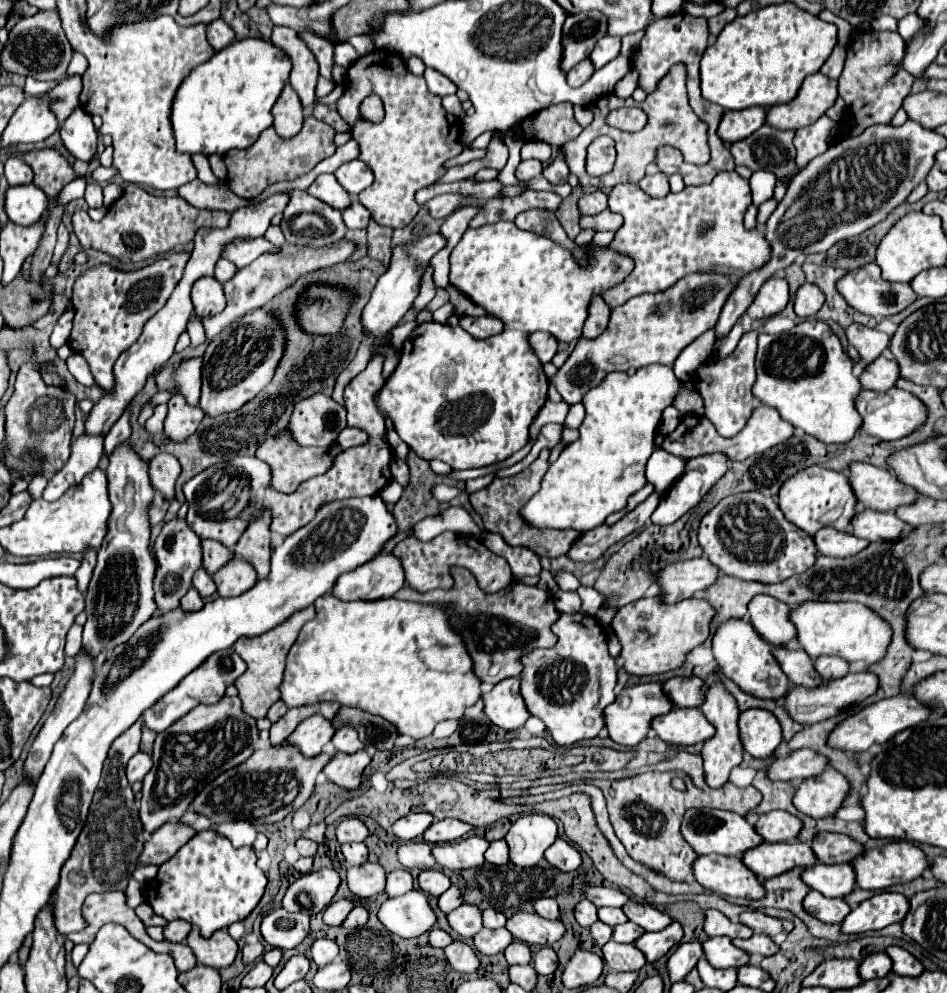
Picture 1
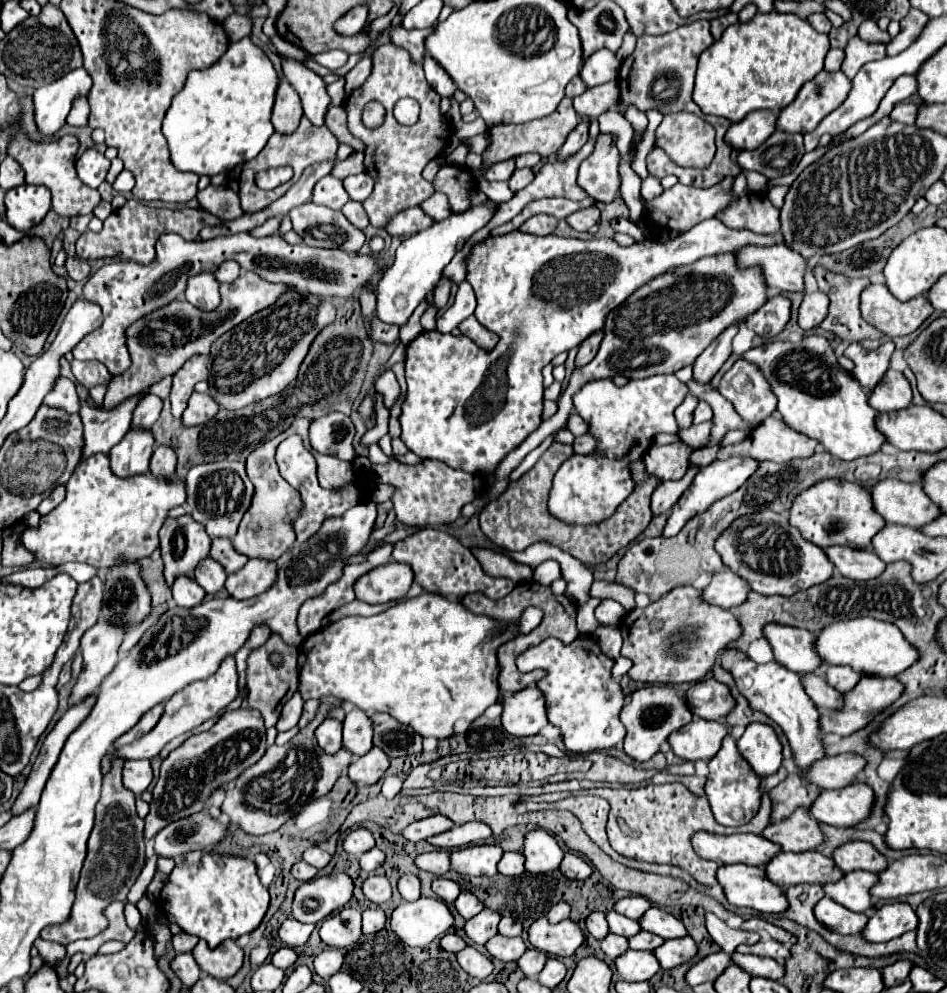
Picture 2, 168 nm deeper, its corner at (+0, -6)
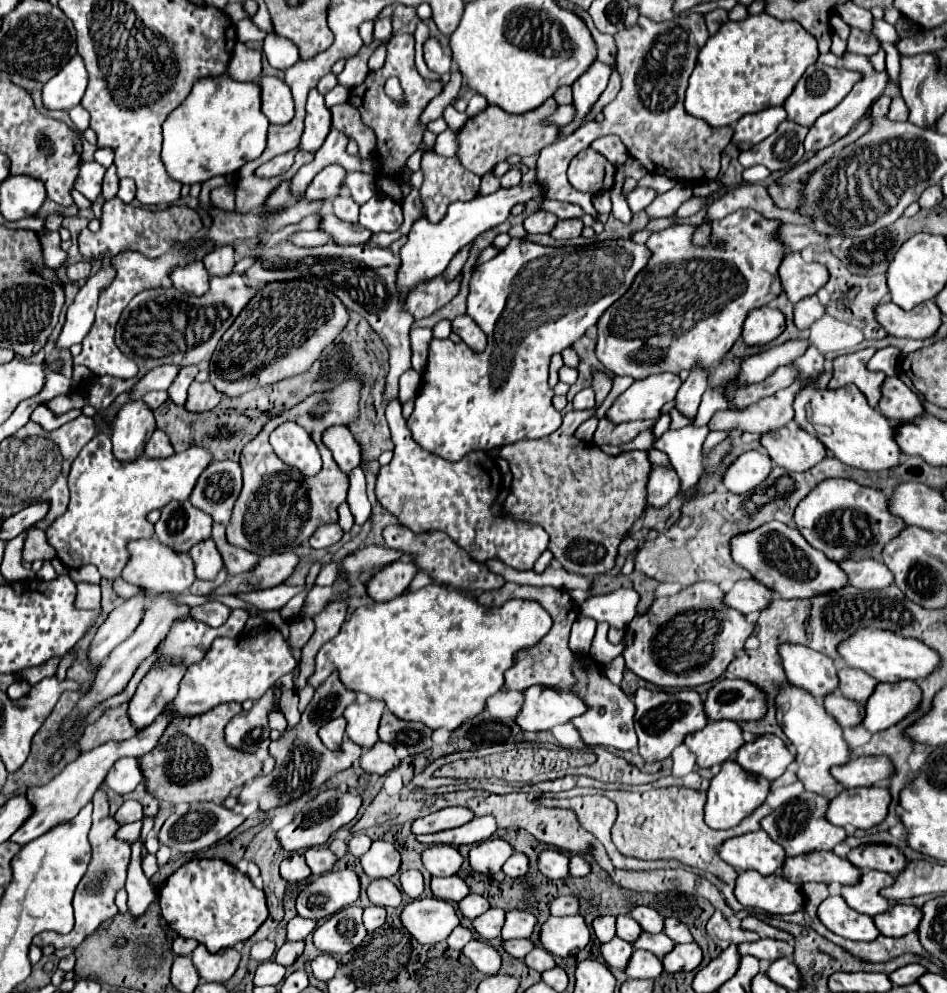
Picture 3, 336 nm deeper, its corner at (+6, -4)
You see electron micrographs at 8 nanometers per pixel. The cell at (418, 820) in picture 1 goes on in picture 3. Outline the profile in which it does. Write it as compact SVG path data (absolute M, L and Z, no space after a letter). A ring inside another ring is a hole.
M451 806L451 808L443 808L441 812L435 812L435 814L415 820L413 832L415 834L431 834L431 832L441 832L441 830L449 830L449 828L459 828L473 818L475 818L475 814L469 808Z

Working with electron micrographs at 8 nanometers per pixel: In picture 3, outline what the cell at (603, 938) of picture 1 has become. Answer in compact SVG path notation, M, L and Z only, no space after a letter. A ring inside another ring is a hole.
M613 938L611 942L601 944L601 956L611 968L625 970L631 954L633 954L633 946L621 938Z

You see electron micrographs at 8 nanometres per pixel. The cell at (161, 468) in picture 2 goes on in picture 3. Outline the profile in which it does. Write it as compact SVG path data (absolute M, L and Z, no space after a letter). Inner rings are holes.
M155 430L153 436L149 438L147 446L145 446L145 456L149 458L165 458L173 454L173 446L169 442L169 436L163 430Z

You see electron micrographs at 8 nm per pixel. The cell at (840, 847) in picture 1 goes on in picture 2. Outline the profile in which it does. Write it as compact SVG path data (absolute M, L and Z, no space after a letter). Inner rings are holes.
M859 840L841 844L839 848L835 848L835 852L831 854L831 858L833 858L833 862L843 872L851 872L851 870L879 872L887 864L887 860L873 848L873 844L859 842Z

